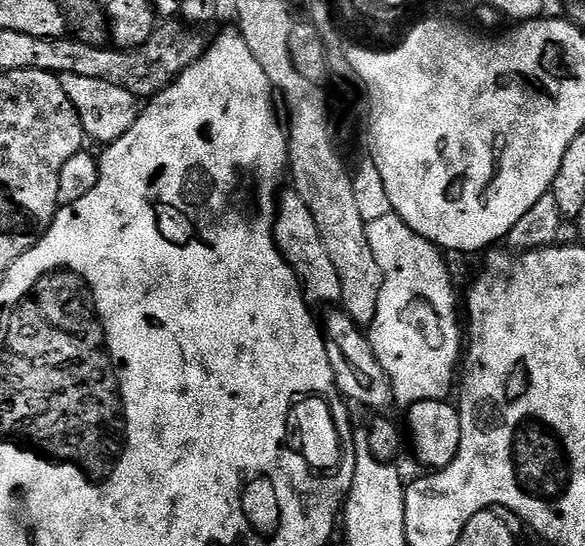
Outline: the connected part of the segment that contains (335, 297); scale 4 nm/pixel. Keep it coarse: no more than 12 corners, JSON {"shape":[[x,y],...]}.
{"shape":[[278,200],[276,245],[309,301],[337,303],[342,282],[314,214]]}

